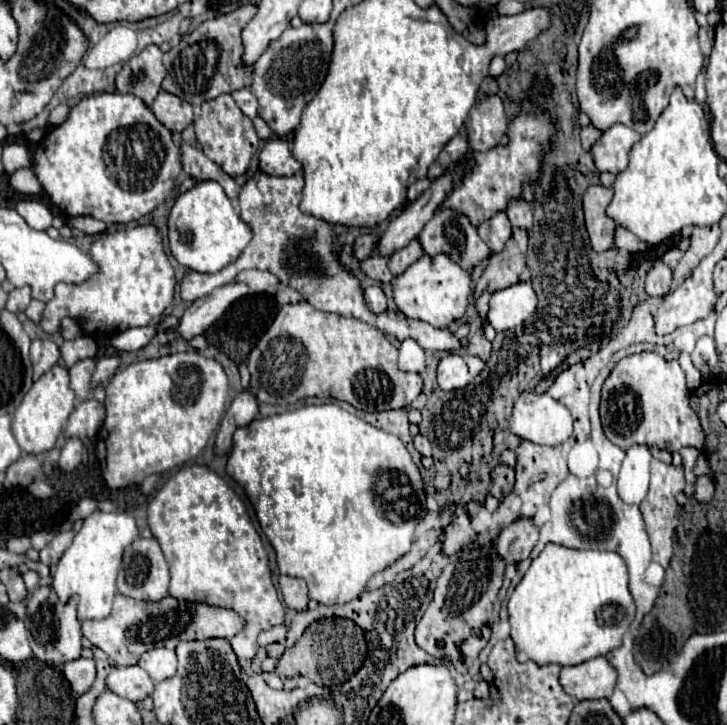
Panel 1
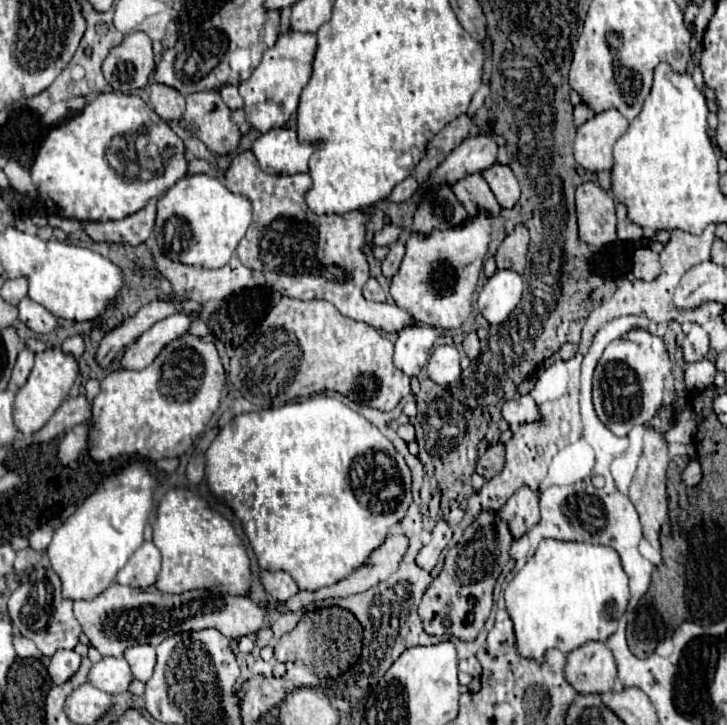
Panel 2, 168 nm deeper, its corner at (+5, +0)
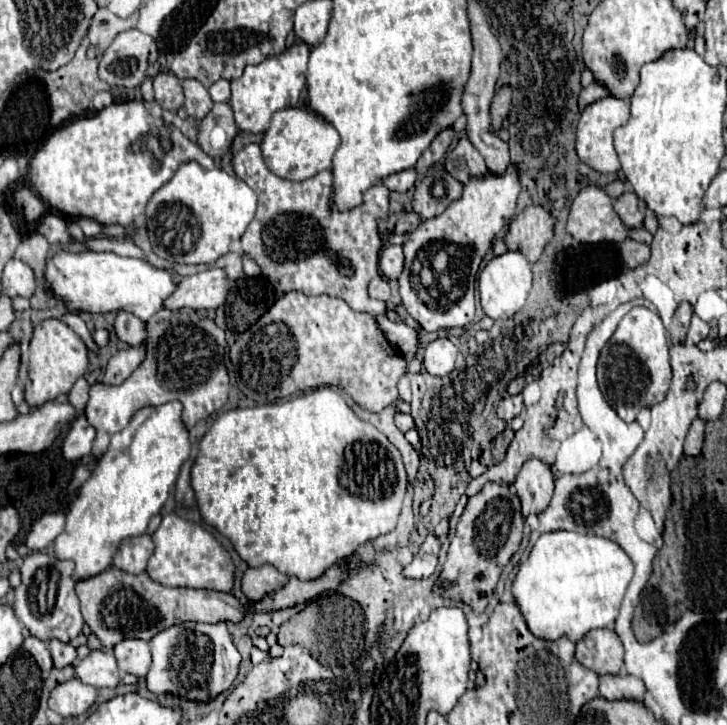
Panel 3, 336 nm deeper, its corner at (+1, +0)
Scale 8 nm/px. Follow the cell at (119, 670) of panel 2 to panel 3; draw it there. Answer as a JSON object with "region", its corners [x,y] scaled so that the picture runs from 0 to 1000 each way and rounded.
{"region":[[[124,898],[121,906],[107,909],[102,914],[102,926],[105,926],[105,937],[132,950],[160,948],[168,931],[162,914],[157,912],[157,903],[140,898]]]}

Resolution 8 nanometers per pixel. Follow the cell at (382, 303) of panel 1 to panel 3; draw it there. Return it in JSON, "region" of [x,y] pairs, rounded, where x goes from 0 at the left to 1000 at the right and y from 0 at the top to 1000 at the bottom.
{"region":[[[520,379],[517,385],[509,388],[506,401],[509,401],[509,410],[514,410],[514,412],[523,412],[523,415],[536,412],[536,393],[534,393],[534,385],[525,379]]]}

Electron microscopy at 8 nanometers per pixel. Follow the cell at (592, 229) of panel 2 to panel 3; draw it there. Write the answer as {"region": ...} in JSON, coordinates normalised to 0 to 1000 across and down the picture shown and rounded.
{"region":[[[820,255],[792,269],[779,316],[798,335],[853,335],[864,327],[861,310],[845,291],[845,277]]]}

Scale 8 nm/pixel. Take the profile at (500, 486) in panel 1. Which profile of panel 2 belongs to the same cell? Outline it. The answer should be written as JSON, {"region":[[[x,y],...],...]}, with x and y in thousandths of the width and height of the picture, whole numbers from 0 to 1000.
{"region":[[[685,611],[685,614],[677,614],[657,636],[657,652],[674,663],[680,661],[688,650],[693,647],[693,614]]]}

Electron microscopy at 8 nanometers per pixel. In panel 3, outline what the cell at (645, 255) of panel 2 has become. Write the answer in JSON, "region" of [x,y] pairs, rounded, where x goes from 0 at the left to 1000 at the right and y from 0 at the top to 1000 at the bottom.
{"region":[[[861,330],[858,335],[853,335],[853,354],[856,354],[861,368],[872,371],[872,368],[878,368],[894,357],[894,341],[889,335]]]}

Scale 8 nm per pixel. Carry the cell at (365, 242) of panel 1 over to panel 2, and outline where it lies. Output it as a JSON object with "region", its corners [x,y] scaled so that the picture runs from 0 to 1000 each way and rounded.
{"region":[[[531,310],[525,319],[520,319],[514,327],[512,327],[512,341],[520,341],[520,338],[539,338],[550,324],[550,313],[545,310]]]}

